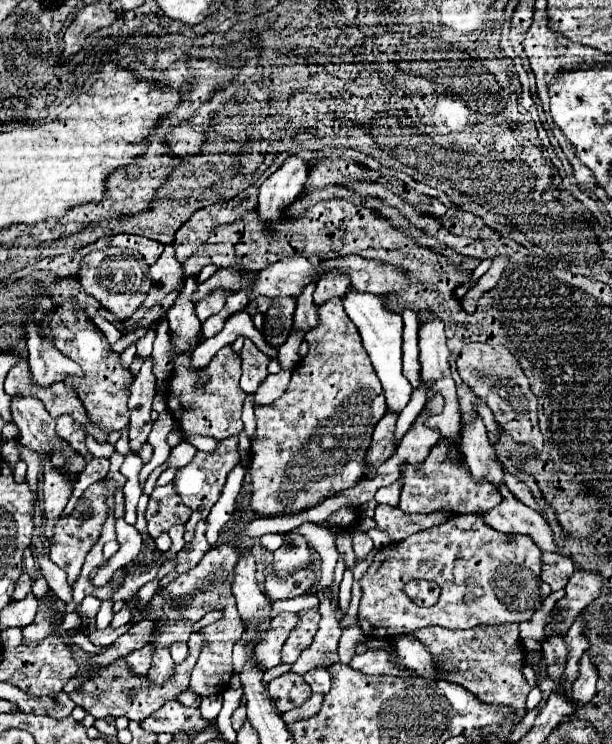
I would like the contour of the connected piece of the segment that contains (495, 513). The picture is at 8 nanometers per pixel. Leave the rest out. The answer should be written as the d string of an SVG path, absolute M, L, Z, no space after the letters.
M509 490L501 492L503 502L495 506L495 510L479 512L487 526L505 532L505 534L527 534L543 552L557 552L559 547L555 544L550 526L537 512L521 504L513 498Z

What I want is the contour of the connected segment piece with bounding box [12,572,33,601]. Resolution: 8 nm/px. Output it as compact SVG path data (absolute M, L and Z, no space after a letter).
M23 572L17 581L17 586L15 586L12 598L16 601L21 600L21 598L25 598L25 596L31 592L31 584L33 584L33 580L29 578L29 574Z

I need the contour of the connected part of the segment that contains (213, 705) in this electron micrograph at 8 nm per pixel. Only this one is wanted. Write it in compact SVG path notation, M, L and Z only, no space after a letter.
M221 696L203 698L203 702L201 702L199 710L201 710L203 718L207 718L207 720L213 720L213 718L219 714L219 710L221 710Z

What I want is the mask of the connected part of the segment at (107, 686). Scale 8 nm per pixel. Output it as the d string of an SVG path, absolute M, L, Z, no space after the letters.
M201 632L191 634L189 636L189 656L183 662L175 664L171 680L167 680L163 684L155 684L155 682L151 682L147 678L137 676L125 660L117 660L117 662L105 666L97 676L91 676L77 690L73 690L69 694L69 698L77 706L81 706L85 712L89 712L93 718L105 718L105 716L119 718L119 716L127 716L129 720L141 722L141 720L149 718L155 710L159 710L165 702L177 700L177 696L189 688L189 676L191 676L191 670L193 670L193 666L197 662L197 656L199 656L201 648L203 648L203 634Z

